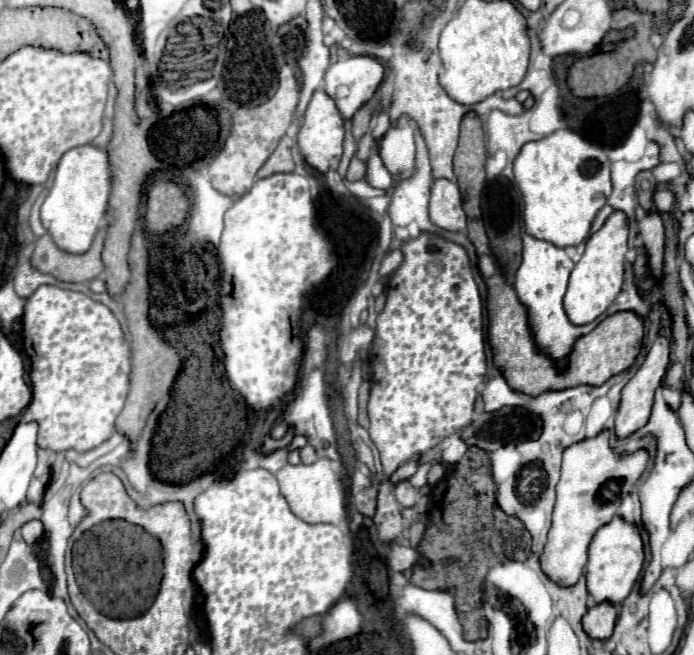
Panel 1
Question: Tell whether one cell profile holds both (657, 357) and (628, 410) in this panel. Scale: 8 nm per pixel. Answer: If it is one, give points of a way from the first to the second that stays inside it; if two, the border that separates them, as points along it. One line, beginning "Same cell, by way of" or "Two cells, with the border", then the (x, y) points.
Same cell, by way of (633, 391)

